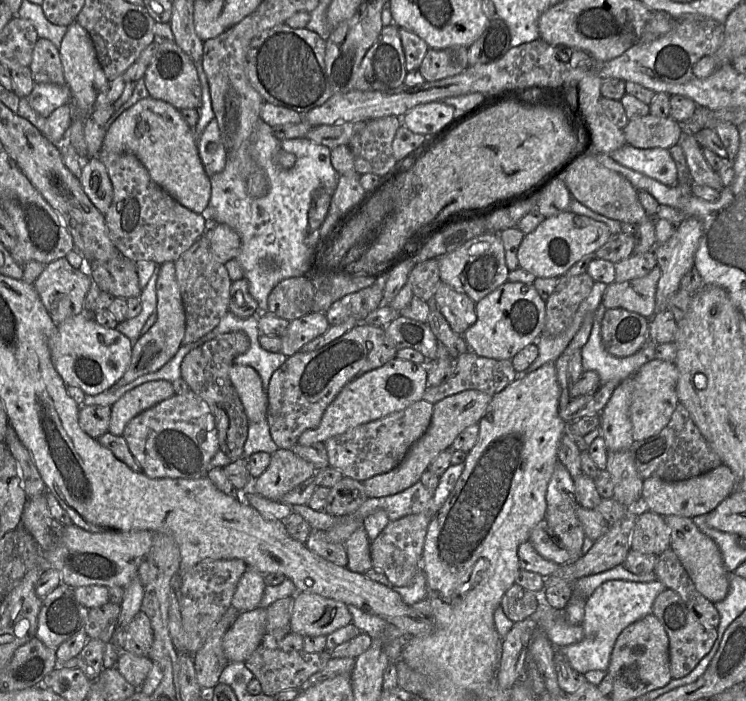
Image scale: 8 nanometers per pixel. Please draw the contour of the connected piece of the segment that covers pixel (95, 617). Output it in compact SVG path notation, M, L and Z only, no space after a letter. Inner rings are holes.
M111 602L89 609L83 630L91 640L108 643L118 628L120 612L121 604Z

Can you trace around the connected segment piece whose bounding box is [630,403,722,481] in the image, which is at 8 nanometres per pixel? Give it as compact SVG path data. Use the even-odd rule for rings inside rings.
M681 403L677 405L669 423L659 433L634 441L630 453L643 480L657 477L665 481L682 481L704 474L722 464Z

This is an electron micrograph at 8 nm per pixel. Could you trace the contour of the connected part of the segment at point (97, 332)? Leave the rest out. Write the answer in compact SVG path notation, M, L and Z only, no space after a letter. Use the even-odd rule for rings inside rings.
M82 312L82 314L72 316L72 317L64 320L60 324L55 324L53 333L49 339L49 348L50 348L52 363L54 365L57 373L60 375L60 377L64 381L64 383L67 386L80 388L88 396L95 396L95 395L101 394L105 391L110 390L111 388L113 388L116 385L116 383L119 381L119 379L124 375L124 373L128 369L130 362L131 362L133 344L125 335L123 335L116 329L108 329L108 328L102 327L101 325L99 325L96 322L95 318L94 318L94 320L90 320L88 318L89 314L91 314L91 313L83 313Z

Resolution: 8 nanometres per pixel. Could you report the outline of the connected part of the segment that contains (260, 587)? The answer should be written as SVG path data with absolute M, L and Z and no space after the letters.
M248 567L238 582L232 605L239 612L256 609L261 602L266 586L264 574Z

